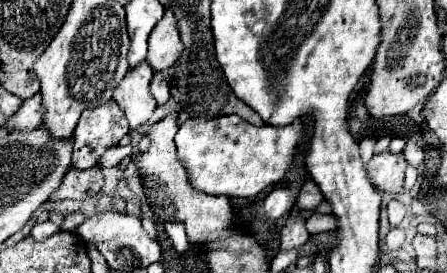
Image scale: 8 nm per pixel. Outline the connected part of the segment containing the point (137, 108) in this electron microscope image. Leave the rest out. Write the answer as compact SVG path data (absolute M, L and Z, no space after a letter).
M143 61L133 71L129 71L123 77L123 81L115 87L113 99L125 111L127 121L129 121L129 131L143 127L151 119L151 115L157 107L155 99L149 93L151 77L153 77L153 71Z

